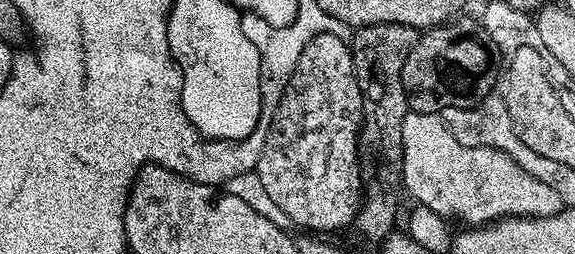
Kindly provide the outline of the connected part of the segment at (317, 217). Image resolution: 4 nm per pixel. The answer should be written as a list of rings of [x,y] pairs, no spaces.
[[[321,34],[304,48],[282,94],[260,160],[256,167],[262,190],[306,232],[342,230],[357,219],[363,187],[360,185],[358,135],[362,125],[362,93],[354,75],[354,56],[347,39]]]

